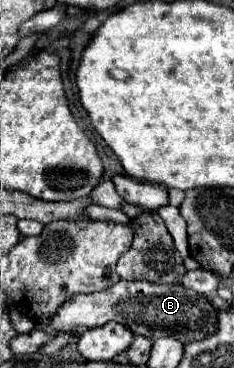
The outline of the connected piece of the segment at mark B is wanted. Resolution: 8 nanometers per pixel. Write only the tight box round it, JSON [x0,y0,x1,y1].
[50,281,218,343]

